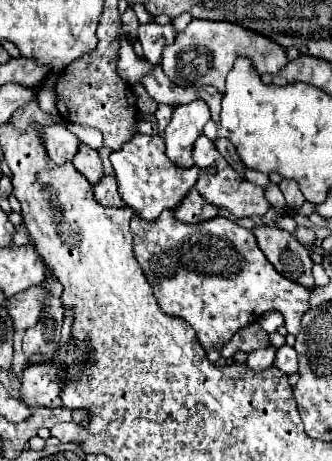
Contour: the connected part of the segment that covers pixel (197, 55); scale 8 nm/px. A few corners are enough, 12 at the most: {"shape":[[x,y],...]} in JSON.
{"shape":[[197,20],[161,58],[177,86],[215,86],[237,56],[265,74],[283,46],[233,22]]}

